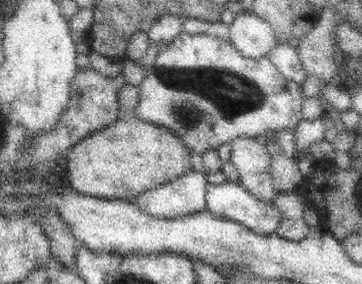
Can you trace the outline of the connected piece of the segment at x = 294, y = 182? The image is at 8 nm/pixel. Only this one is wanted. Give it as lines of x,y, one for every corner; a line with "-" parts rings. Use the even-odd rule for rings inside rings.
267,138
267,151
271,157
271,171
274,179
274,187
278,192
288,192
301,186
304,176
298,168
298,161
286,156
277,142
272,142

